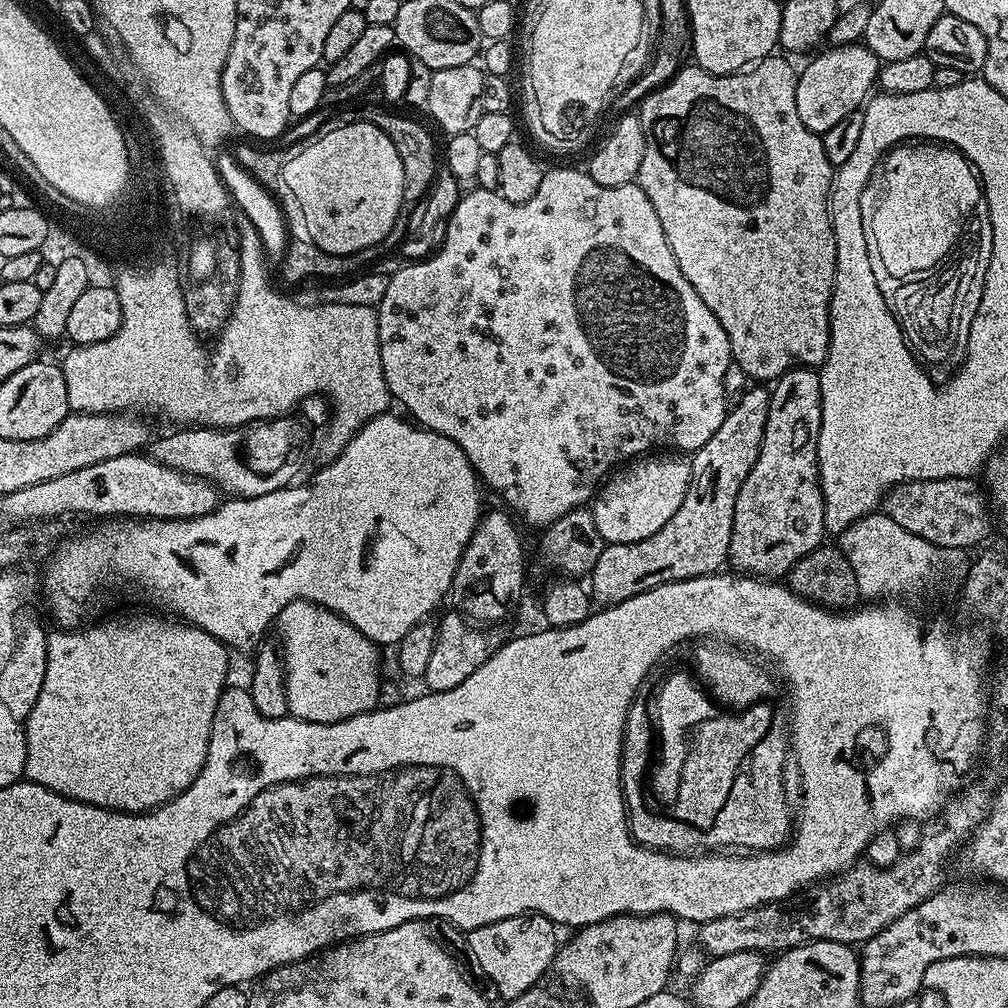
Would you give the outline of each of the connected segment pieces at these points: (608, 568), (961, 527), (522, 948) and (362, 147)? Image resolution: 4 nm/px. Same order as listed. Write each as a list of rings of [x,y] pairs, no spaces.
[[[764,386],[752,387],[756,388],[742,393],[740,401],[725,411],[722,426],[714,430],[714,438],[710,438],[710,442],[706,442],[706,446],[699,448],[691,457],[690,486],[686,490],[686,498],[682,498],[682,506],[678,506],[678,514],[674,514],[674,518],[670,518],[670,522],[666,522],[666,526],[662,526],[658,534],[642,538],[642,542],[609,544],[604,547],[590,573],[590,595],[597,605],[626,602],[626,598],[634,598],[634,594],[642,594],[654,586],[662,586],[671,580],[709,576],[711,572],[721,571],[728,564],[730,538],[734,526],[734,498],[738,498],[738,490],[742,490],[742,482],[746,482],[746,474],[750,474],[758,458],[768,413],[769,389]]]
[[[966,476],[938,478],[937,480],[906,480],[885,495],[882,501],[882,512],[898,522],[903,529],[910,530],[912,534],[921,535],[934,546],[972,550],[975,544],[985,543],[983,540],[988,536],[988,508],[990,512],[985,489],[981,485],[979,488],[976,482],[975,479]]]
[[[530,912],[478,926],[467,933],[467,938],[470,950],[474,950],[474,955],[486,969],[486,974],[494,978],[500,1000],[505,1001],[518,998],[518,994],[526,994],[526,990],[537,987],[543,981],[540,979],[550,972],[558,951],[556,932],[557,925],[552,923],[549,916]]]
[[[365,120],[322,132],[317,140],[284,161],[286,186],[290,186],[290,197],[300,207],[307,239],[339,256],[375,248],[401,219],[402,158],[398,158],[388,135]]]

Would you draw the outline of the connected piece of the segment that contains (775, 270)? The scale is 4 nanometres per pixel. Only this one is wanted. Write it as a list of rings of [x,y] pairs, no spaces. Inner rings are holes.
[[[780,54],[770,55],[765,60],[759,60],[758,63],[751,65],[747,70],[734,72],[731,76],[715,76],[698,66],[691,66],[692,68],[685,68],[684,66],[667,83],[661,85],[656,91],[649,93],[638,105],[638,115],[646,138],[646,150],[642,154],[642,166],[638,177],[640,188],[646,194],[646,198],[650,198],[650,203],[654,206],[655,212],[658,213],[658,222],[662,222],[662,234],[666,234],[666,242],[670,242],[670,250],[674,254],[674,262],[678,262],[678,270],[682,270],[682,274],[686,274],[686,282],[690,282],[690,286],[694,286],[698,298],[702,298],[702,302],[706,302],[710,314],[714,314],[714,318],[718,318],[718,322],[722,322],[722,330],[726,330],[726,334],[730,338],[730,350],[735,367],[737,369],[740,367],[746,375],[753,376],[756,379],[753,381],[756,382],[775,382],[778,377],[786,374],[792,368],[816,368],[823,364],[830,346],[830,302],[832,301],[832,291],[836,285],[836,239],[832,229],[832,213],[830,211],[830,197],[834,187],[834,165],[826,158],[823,139],[817,133],[806,130],[802,118],[798,118],[798,102],[796,101],[796,77],[798,72],[795,67],[792,69],[790,61],[783,60],[783,58],[788,59]]]

